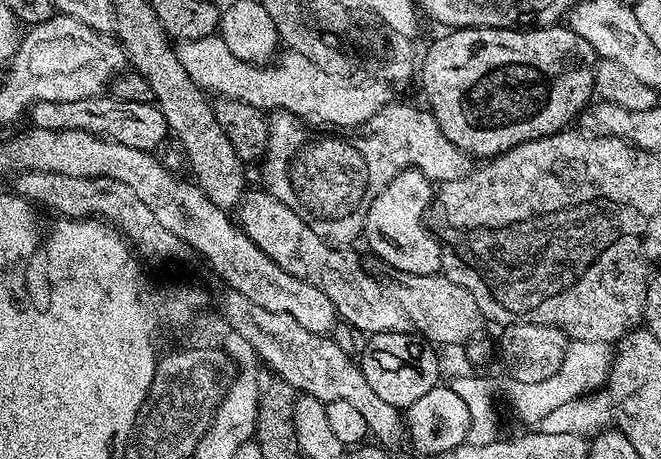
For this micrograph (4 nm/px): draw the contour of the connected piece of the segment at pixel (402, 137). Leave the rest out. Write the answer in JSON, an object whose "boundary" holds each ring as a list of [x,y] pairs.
{"boundary":[[[393,102],[386,105],[381,111],[384,116],[378,113],[374,114],[374,118],[368,120],[366,125],[368,127],[366,184],[364,184],[364,192],[362,192],[362,198],[358,202],[358,208],[352,210],[352,214],[346,216],[344,222],[326,224],[322,216],[316,216],[314,212],[306,210],[300,202],[292,202],[294,198],[288,192],[290,184],[286,178],[288,176],[288,162],[286,160],[290,160],[290,154],[294,152],[294,144],[286,144],[286,142],[268,144],[262,161],[262,167],[264,167],[263,187],[271,196],[278,198],[278,202],[282,202],[282,206],[290,206],[290,210],[294,210],[294,214],[298,214],[298,218],[302,218],[302,222],[306,222],[310,226],[310,230],[314,230],[314,234],[318,234],[329,244],[348,246],[353,243],[351,240],[357,239],[359,241],[374,198],[378,198],[378,194],[382,194],[382,190],[386,190],[388,183],[398,173],[406,171],[407,168],[416,168],[427,180],[443,182],[467,176],[474,167],[473,157],[468,156],[462,150],[458,150],[458,146],[454,146],[454,142],[450,142],[450,138],[446,138],[446,134],[442,134],[438,122],[431,112],[423,107],[420,108],[415,108],[412,104]]]}

